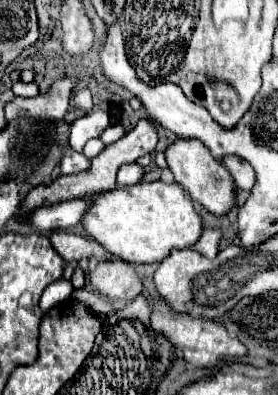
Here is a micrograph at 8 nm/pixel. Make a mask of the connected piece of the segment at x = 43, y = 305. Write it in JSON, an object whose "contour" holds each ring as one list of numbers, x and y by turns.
{"contour":[[58,279,52,285,48,285,48,289,44,289,42,297,40,297,40,309,46,313,48,309,52,309,54,305,66,301,72,295,72,283,66,279]]}

